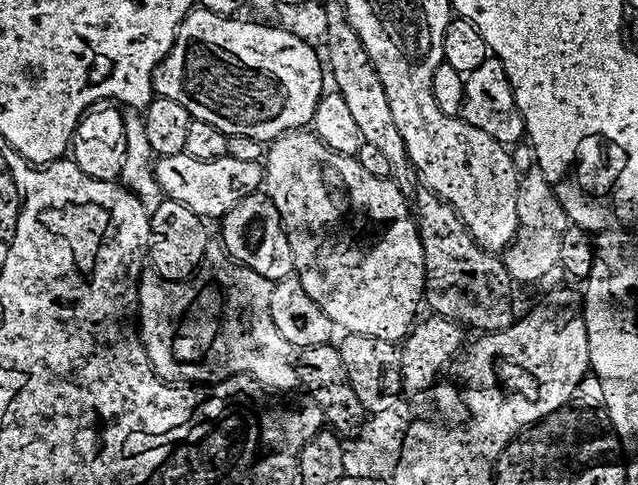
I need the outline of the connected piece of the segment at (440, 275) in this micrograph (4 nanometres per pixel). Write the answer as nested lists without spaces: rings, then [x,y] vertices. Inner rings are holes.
[[[417,187],[416,204],[414,200],[414,219],[416,229],[420,231],[422,254],[424,255],[424,295],[423,303],[432,307],[431,311],[438,316],[453,320],[465,329],[477,328],[477,333],[501,332],[509,328],[514,319],[512,313],[512,288],[514,281],[509,276],[503,259],[499,255],[479,248],[472,235],[465,228],[462,218],[449,204],[435,196],[429,188]]]

